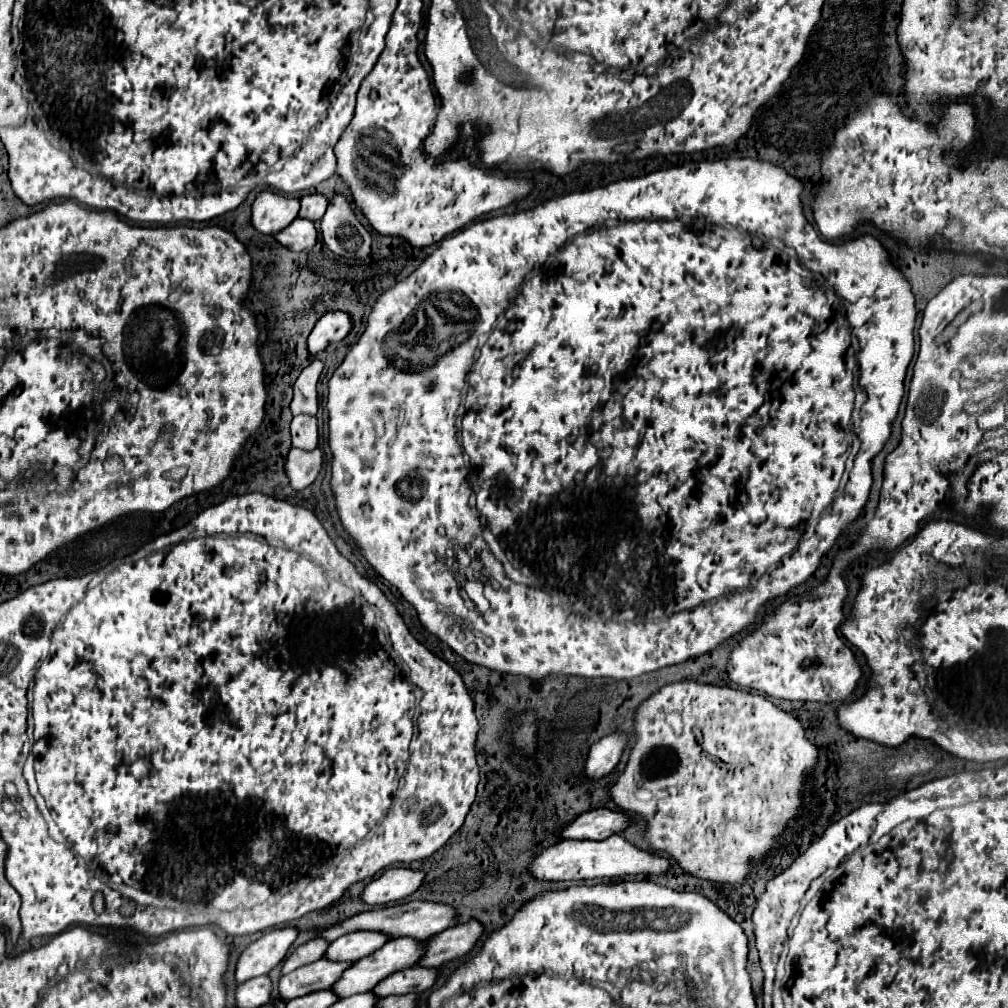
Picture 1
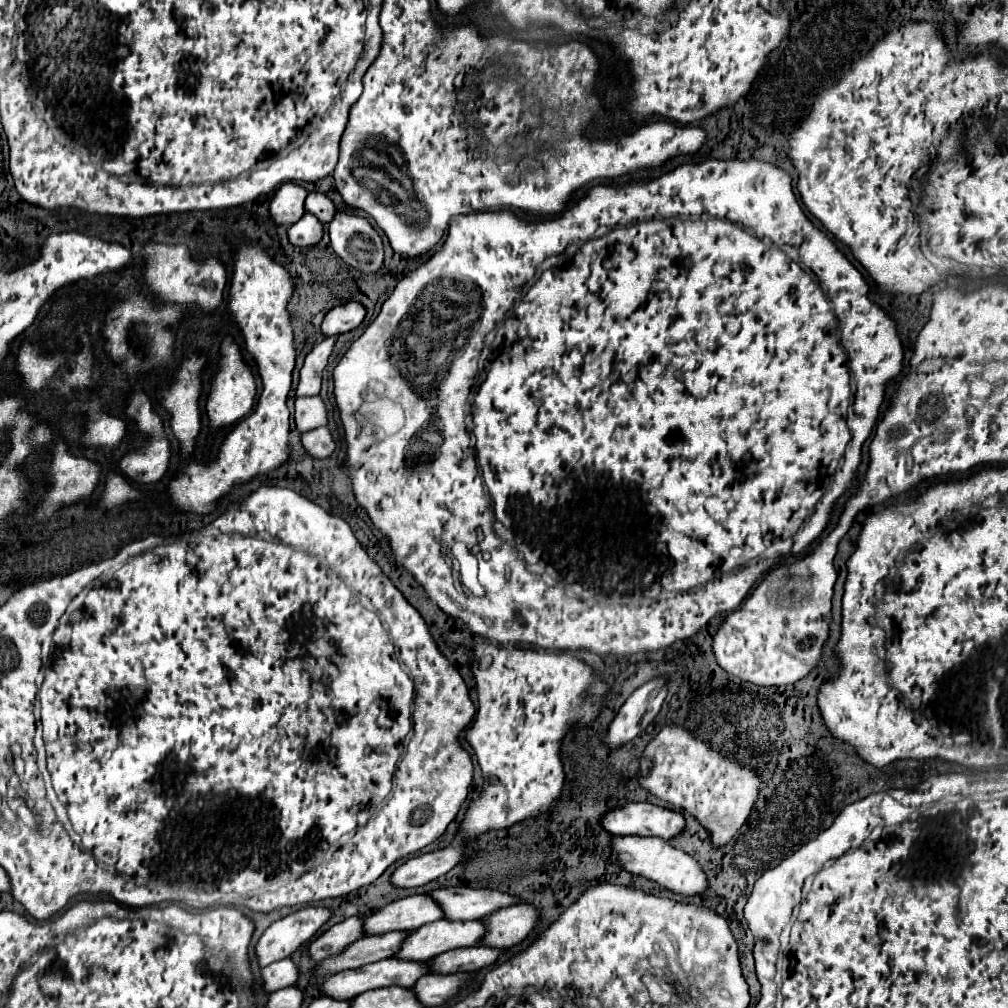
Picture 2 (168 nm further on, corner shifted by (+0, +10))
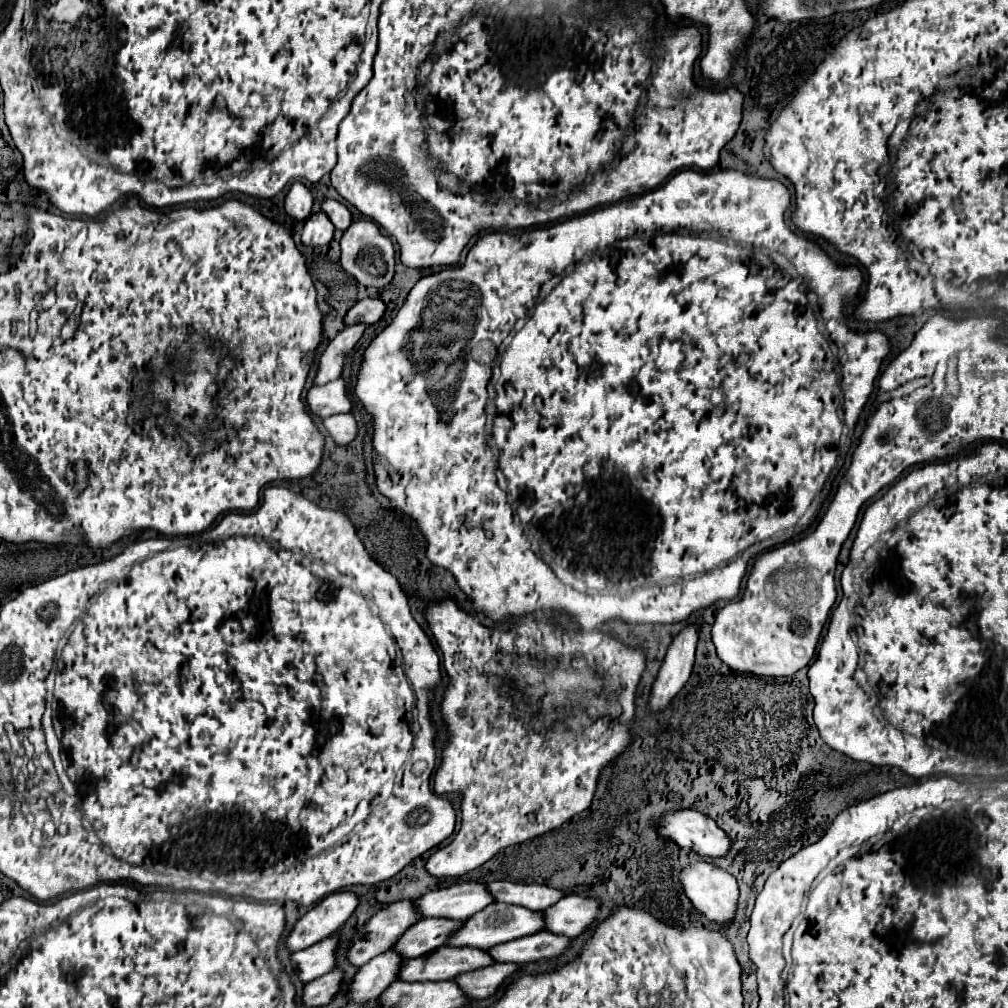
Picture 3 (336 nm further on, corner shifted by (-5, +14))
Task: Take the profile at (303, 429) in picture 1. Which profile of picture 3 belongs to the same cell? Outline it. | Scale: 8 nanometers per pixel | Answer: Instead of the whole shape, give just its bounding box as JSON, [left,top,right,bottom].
[308,378,352,418]

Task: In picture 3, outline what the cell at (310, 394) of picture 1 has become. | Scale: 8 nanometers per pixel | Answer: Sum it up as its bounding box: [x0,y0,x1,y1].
[316,324,366,384]

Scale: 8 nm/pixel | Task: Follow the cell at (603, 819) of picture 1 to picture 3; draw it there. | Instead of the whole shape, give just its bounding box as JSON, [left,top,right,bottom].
[658,810,732,858]

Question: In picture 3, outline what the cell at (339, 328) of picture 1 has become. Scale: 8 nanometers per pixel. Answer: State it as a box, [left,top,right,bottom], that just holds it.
[346,298,386,324]

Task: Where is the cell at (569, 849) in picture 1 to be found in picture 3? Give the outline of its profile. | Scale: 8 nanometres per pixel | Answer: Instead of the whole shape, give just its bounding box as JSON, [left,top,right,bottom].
[682,862,738,928]

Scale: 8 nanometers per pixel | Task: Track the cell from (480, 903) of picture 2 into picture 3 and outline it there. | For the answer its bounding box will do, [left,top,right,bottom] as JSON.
[488,880,566,910]

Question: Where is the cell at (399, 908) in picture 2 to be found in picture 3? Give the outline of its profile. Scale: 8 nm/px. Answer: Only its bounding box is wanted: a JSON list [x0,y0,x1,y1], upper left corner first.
[416,882,496,920]

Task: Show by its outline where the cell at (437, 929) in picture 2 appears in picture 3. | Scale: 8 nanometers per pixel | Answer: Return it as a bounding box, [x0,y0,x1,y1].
[450,902,546,950]

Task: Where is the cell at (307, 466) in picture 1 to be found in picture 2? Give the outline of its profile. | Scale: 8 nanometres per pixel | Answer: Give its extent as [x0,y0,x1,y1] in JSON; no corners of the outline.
[301,426,335,460]

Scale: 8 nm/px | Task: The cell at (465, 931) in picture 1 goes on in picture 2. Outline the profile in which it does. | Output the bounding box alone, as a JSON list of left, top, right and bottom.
[481,904,539,948]

